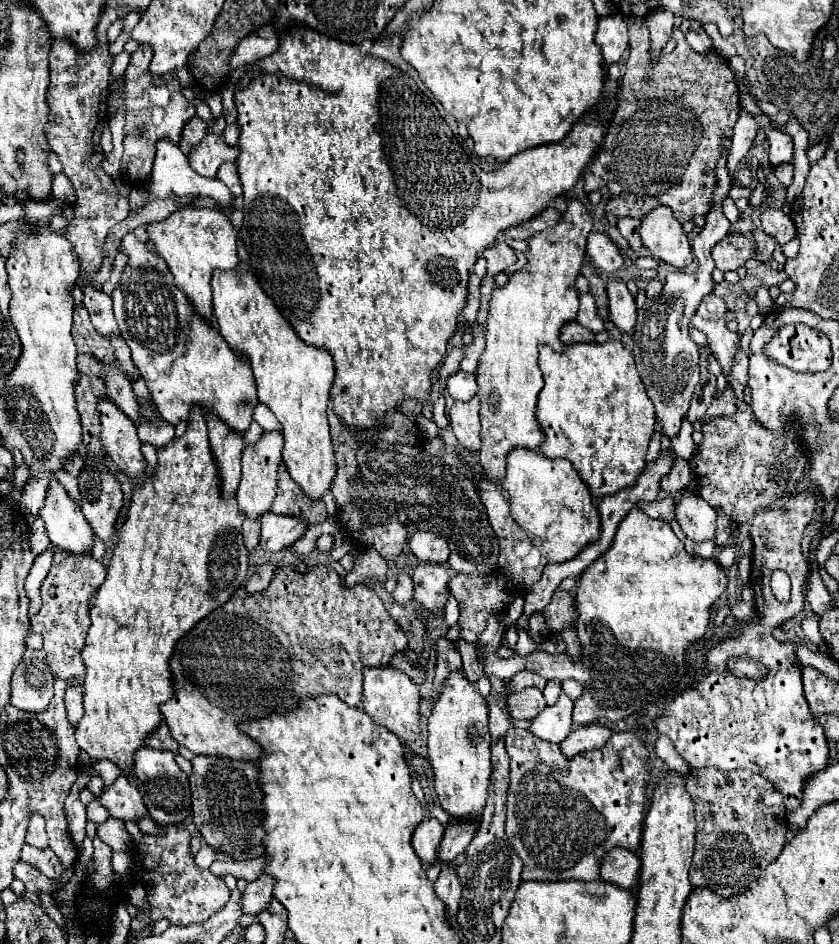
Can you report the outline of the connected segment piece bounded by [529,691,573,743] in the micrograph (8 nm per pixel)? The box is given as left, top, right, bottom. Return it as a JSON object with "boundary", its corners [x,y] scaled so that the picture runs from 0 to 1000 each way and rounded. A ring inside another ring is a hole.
{"boundary":[[[669,732],[666,743],[657,749],[650,749],[633,766],[633,776],[638,781],[645,781],[657,787],[669,787],[673,785],[676,776],[681,772],[681,753],[683,753],[683,743]]]}

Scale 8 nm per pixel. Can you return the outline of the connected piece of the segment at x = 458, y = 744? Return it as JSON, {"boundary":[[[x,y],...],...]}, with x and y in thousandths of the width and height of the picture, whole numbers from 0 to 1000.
{"boundary":[[[552,709],[535,713],[526,726],[526,738],[516,745],[511,757],[511,806],[518,819],[518,838],[526,855],[538,865],[571,865],[580,846],[585,821],[585,781],[583,781],[580,743],[554,717]]]}

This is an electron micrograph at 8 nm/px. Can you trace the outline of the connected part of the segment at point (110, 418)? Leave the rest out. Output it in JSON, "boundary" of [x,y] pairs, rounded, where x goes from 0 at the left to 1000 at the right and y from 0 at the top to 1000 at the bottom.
{"boundary":[[[128,421],[118,425],[120,440],[120,467],[128,482],[139,490],[139,495],[154,505],[168,505],[173,501],[175,488],[168,480],[168,467],[163,463],[161,448],[144,438],[144,433]]]}

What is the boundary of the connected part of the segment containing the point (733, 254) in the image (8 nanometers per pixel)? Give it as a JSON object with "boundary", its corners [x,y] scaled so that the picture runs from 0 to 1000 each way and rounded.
{"boundary":[[[883,245],[869,247],[862,255],[857,255],[850,262],[852,281],[859,287],[878,287],[883,281],[888,281],[890,274],[895,274],[900,270],[902,270],[902,264]]]}

